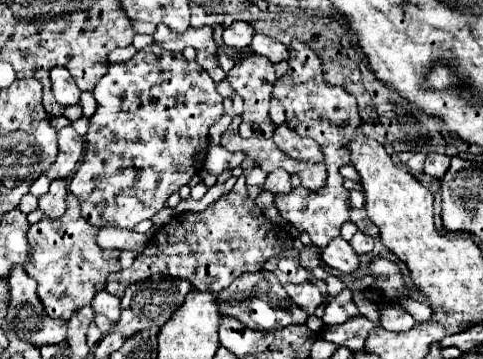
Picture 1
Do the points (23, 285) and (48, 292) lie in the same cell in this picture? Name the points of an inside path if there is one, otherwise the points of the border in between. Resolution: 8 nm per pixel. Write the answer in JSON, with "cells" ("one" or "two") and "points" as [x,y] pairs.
{"cells":"two","points":[[37,285],[37,295],[39,295],[39,299],[43,302],[47,315],[56,318],[56,320],[63,320],[67,322]]}

